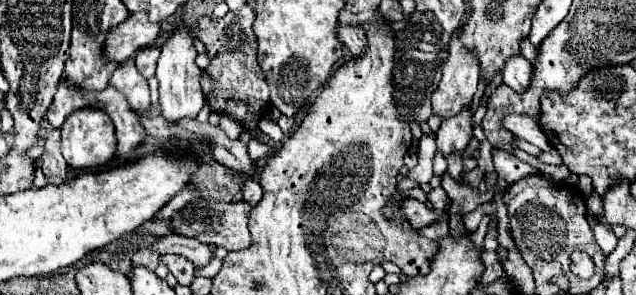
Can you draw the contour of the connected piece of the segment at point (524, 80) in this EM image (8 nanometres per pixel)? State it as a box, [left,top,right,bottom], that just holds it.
[503,54,531,92]

